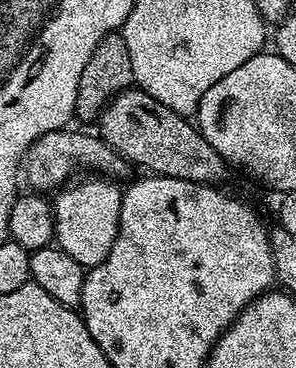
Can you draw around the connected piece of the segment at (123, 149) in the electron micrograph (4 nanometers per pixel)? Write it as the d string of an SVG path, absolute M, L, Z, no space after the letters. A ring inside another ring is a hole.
M128 89L115 95L99 114L97 134L128 164L144 167L151 175L164 175L181 181L223 185L229 172L226 159L205 141L198 126L190 118L178 115L161 105L149 93Z

